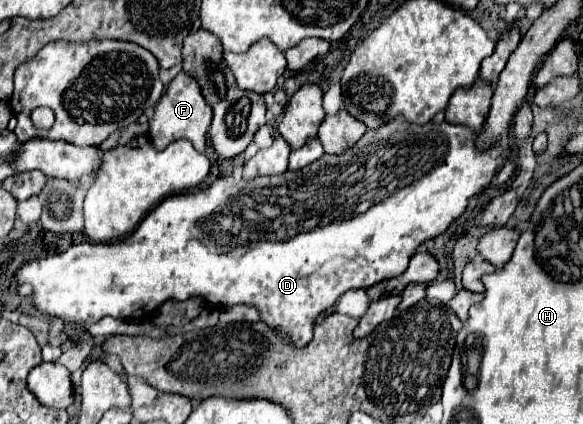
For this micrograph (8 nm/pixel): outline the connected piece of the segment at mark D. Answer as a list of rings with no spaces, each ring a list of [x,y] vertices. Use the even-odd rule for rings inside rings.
[[[402,118],[392,120],[388,124],[384,124],[380,130],[368,130],[360,142],[356,142],[350,150],[346,150],[340,156],[328,156],[324,154],[322,160],[316,160],[314,164],[298,170],[298,172],[290,172],[286,170],[284,174],[278,176],[260,176],[254,180],[240,180],[236,182],[234,178],[222,178],[216,180],[212,186],[208,186],[206,190],[196,190],[196,192],[188,192],[188,194],[176,194],[176,196],[168,196],[166,200],[162,200],[162,204],[158,204],[144,220],[142,224],[136,228],[136,232],[132,236],[128,236],[122,242],[116,244],[72,244],[68,250],[60,252],[60,254],[50,254],[44,258],[34,258],[30,262],[24,262],[18,272],[16,272],[16,282],[20,286],[28,284],[32,288],[30,300],[32,306],[48,318],[60,318],[64,322],[74,322],[76,326],[84,326],[86,322],[98,322],[104,316],[112,316],[118,320],[126,320],[126,318],[150,318],[154,314],[154,310],[166,302],[168,298],[174,300],[186,300],[192,296],[200,296],[204,298],[208,304],[212,306],[234,306],[234,304],[252,304],[260,310],[260,318],[280,330],[292,344],[296,346],[306,346],[312,340],[312,326],[314,326],[314,318],[324,312],[326,308],[330,308],[346,290],[350,288],[368,288],[376,282],[394,278],[398,274],[402,274],[408,266],[410,256],[414,254],[414,250],[428,238],[434,238],[438,234],[442,234],[452,220],[456,220],[464,208],[470,196],[482,192],[492,176],[496,174],[496,170],[504,164],[508,148],[496,144],[494,148],[486,150],[486,152],[476,152],[474,150],[474,138],[476,134],[470,132],[466,126],[454,126],[448,122],[442,124],[424,124],[424,126],[410,126],[406,124]]]

